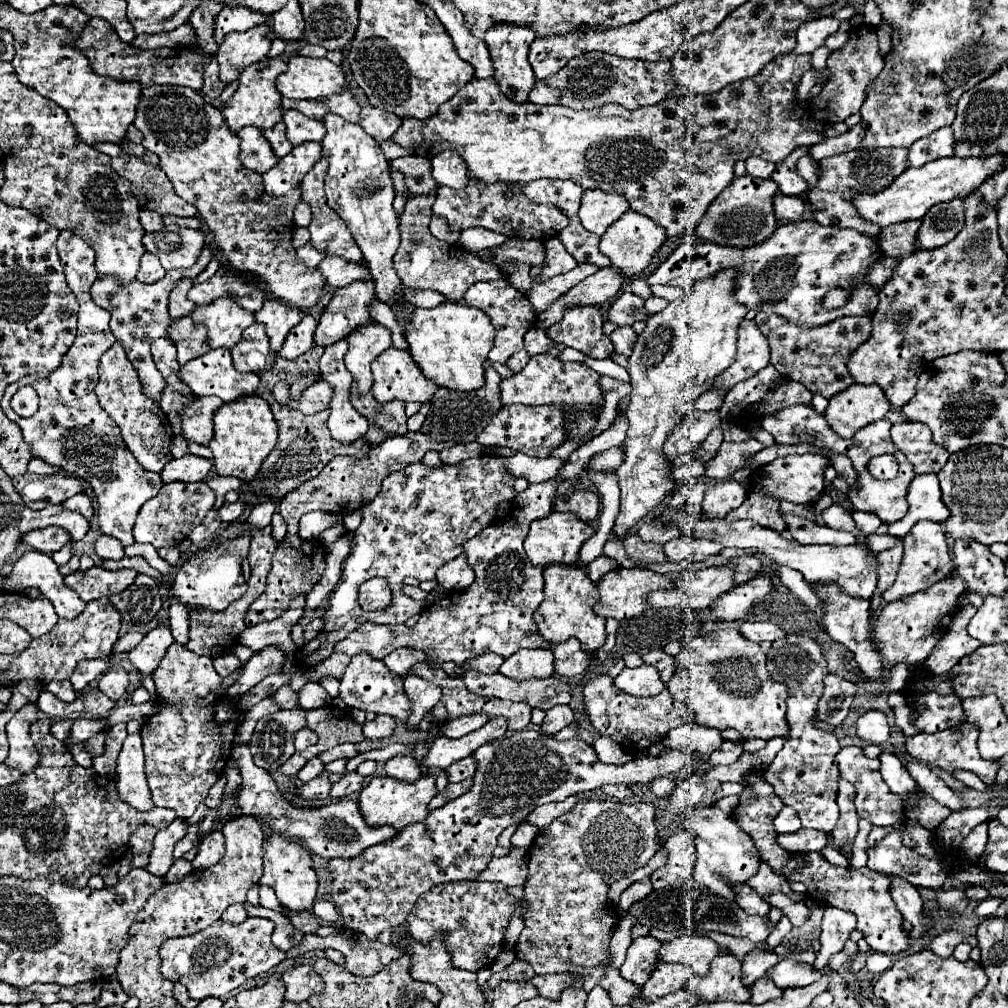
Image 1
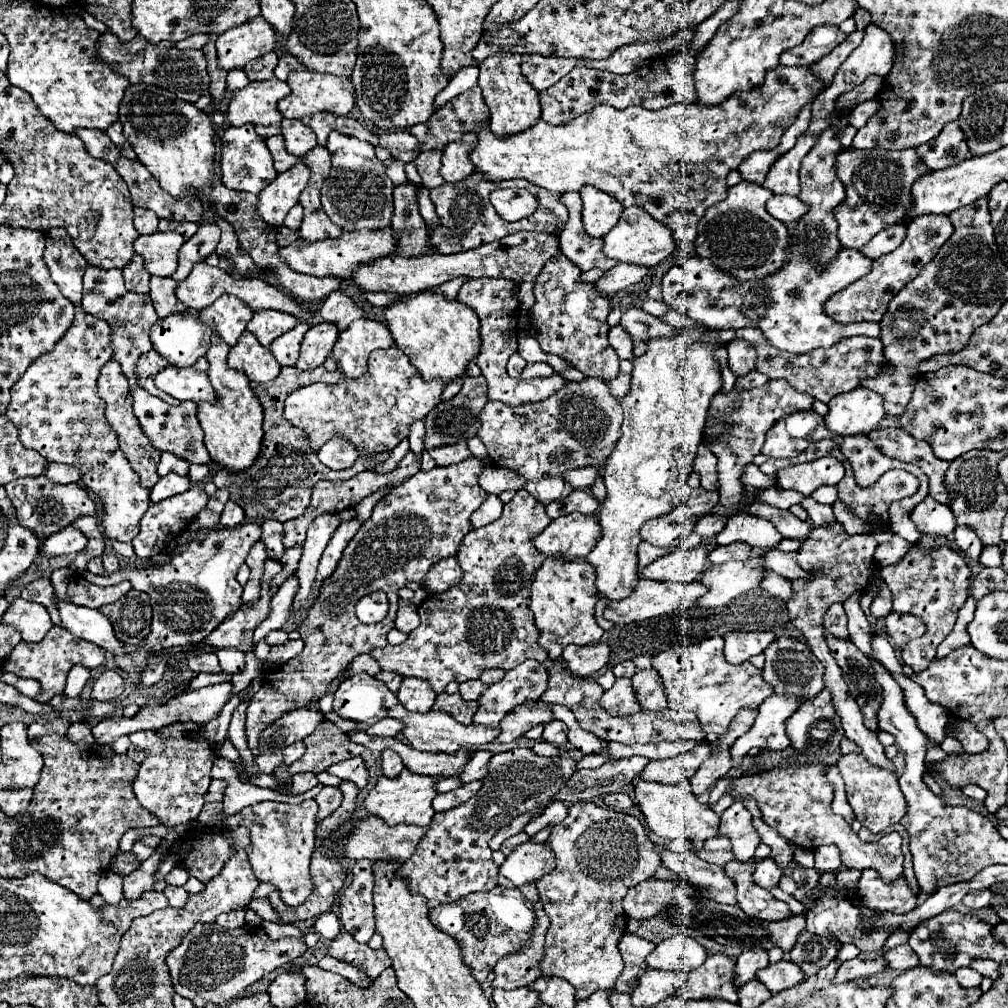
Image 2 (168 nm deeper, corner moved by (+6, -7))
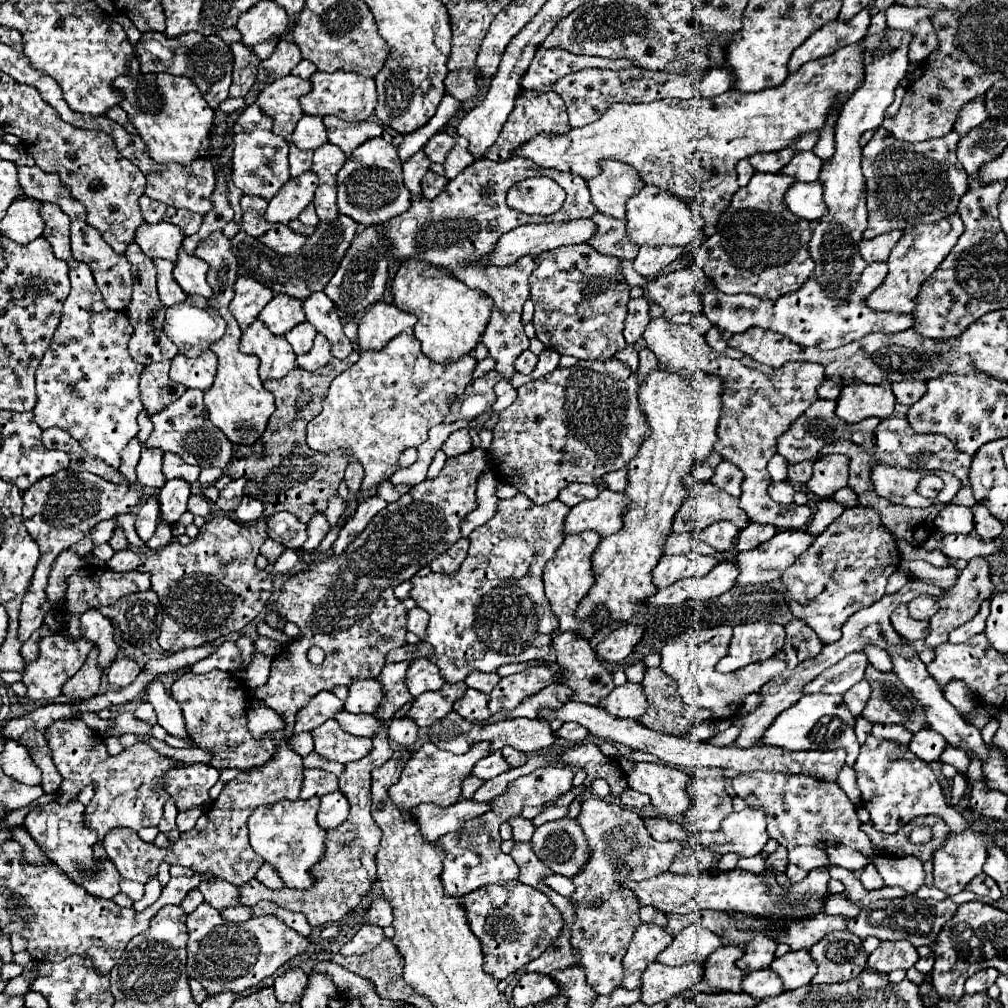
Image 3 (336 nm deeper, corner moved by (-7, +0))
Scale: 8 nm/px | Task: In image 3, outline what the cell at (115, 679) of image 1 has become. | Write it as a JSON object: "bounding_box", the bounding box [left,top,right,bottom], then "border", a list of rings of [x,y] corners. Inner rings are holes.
{"bounding_box":[108,658,140,688],"border":[[[116,658],[108,668],[108,682],[114,688],[124,688],[136,680],[140,674],[140,666],[130,658]]]}

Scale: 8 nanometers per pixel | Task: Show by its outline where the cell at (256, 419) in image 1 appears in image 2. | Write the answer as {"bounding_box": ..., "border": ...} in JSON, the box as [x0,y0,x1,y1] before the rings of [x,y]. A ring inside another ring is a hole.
{"bounding_box":[197,333,263,473],"border":[[[213,333],[211,347],[207,351],[209,361],[209,381],[217,393],[215,403],[197,403],[197,419],[205,431],[205,447],[211,455],[211,459],[223,467],[227,467],[231,473],[239,473],[241,469],[247,469],[253,465],[253,457],[257,457],[261,449],[261,437],[263,437],[263,407],[255,395],[255,391],[249,385],[249,379],[245,373],[231,369],[227,365],[227,353],[229,345]]]}

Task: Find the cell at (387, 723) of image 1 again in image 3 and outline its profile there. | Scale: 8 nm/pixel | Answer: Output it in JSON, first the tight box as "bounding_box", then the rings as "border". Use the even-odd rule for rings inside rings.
{"bounding_box":[406,682,468,726],"border":[[[458,682],[444,684],[444,688],[438,692],[426,692],[412,702],[412,708],[406,712],[406,716],[418,726],[432,726],[452,710],[454,700],[462,698],[466,688],[468,686],[464,682]]]}

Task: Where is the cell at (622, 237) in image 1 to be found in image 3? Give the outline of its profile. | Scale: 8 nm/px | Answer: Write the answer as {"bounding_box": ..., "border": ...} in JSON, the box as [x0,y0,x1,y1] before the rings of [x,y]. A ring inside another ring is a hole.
{"bounding_box":[626,186,702,246],"border":[[[644,186],[626,204],[626,232],[638,246],[686,246],[702,236],[702,218],[682,200],[662,192],[656,186]]]}

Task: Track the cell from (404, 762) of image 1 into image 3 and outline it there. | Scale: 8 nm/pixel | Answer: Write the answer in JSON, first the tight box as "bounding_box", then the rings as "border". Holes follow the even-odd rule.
{"bounding_box":[388,718,418,748],"border":[[[408,718],[392,720],[390,730],[388,730],[388,738],[394,740],[396,744],[404,746],[404,748],[410,748],[414,744],[416,734],[418,734],[418,726],[412,720],[408,720]]]}

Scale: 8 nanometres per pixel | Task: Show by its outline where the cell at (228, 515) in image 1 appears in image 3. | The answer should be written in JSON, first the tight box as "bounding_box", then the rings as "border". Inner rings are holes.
{"bounding_box":[234,496,264,522],"border":[[[244,496],[242,502],[240,502],[240,506],[236,508],[234,516],[240,522],[254,522],[254,520],[258,520],[262,516],[262,510],[264,510],[262,502],[258,502],[258,500],[250,498],[250,496]]]}

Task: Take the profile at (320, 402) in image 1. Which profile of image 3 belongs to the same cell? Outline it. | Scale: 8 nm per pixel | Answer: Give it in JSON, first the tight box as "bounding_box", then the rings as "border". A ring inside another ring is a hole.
{"bounding_box":[308,332,476,492],"border":[[[406,332],[388,342],[378,352],[360,352],[360,360],[332,380],[328,394],[322,402],[322,412],[312,422],[308,422],[308,444],[312,450],[318,452],[330,452],[332,448],[342,446],[352,448],[354,456],[362,462],[366,472],[360,490],[368,492],[376,482],[382,482],[396,472],[398,456],[406,448],[420,446],[422,442],[426,442],[428,430],[444,420],[452,400],[460,396],[464,388],[472,382],[474,366],[476,358],[472,354],[452,364],[436,364],[422,354],[420,342]]]}

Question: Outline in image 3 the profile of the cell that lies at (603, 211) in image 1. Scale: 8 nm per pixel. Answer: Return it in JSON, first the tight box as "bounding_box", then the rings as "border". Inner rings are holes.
{"bounding_box":[588,160,644,220],"border":[[[604,160],[602,174],[588,180],[592,202],[598,212],[616,220],[624,220],[628,198],[638,194],[642,186],[644,182],[632,166],[616,160]]]}

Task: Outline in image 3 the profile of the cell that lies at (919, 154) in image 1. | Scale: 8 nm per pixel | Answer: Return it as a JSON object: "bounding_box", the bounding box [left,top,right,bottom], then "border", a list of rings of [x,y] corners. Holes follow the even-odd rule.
{"bounding_box":[954,96,988,136],"border":[[[978,96],[972,102],[968,102],[964,106],[964,110],[960,110],[958,120],[954,124],[954,132],[960,136],[966,136],[974,126],[982,124],[986,118],[988,118],[988,114],[984,110],[984,96]]]}

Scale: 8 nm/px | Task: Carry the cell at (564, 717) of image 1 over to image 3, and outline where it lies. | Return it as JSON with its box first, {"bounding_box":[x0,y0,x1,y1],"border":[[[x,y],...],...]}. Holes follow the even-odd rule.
{"bounding_box":[556,722,588,742],"border":[[[570,722],[570,724],[562,724],[562,728],[556,734],[560,738],[564,738],[564,740],[570,740],[570,742],[582,742],[588,736],[588,730],[584,726],[580,726],[580,724]]]}

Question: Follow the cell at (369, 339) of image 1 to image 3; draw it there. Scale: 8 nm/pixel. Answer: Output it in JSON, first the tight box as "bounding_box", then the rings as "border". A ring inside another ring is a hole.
{"bounding_box":[358,302,416,350],"border":[[[376,302],[358,324],[358,350],[382,350],[402,332],[412,332],[416,316],[398,310],[394,304]]]}

